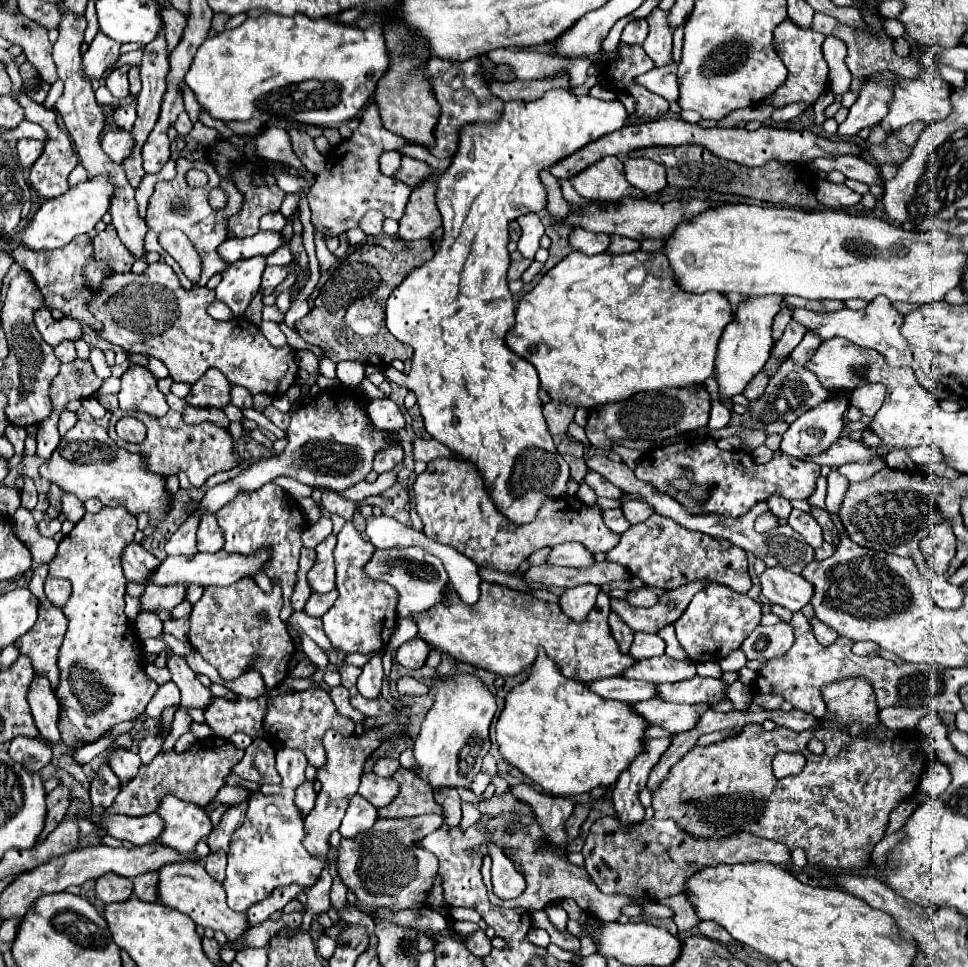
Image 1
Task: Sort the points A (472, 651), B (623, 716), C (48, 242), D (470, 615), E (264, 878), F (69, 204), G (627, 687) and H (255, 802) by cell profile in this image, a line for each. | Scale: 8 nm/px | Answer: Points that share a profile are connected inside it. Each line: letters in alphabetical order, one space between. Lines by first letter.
A D
B
C F
E H
G

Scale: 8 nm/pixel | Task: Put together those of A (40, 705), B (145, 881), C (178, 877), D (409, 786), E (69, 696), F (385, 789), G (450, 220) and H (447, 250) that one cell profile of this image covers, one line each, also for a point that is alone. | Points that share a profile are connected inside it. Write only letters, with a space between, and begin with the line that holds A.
A
B
C
D
E
F
G H

